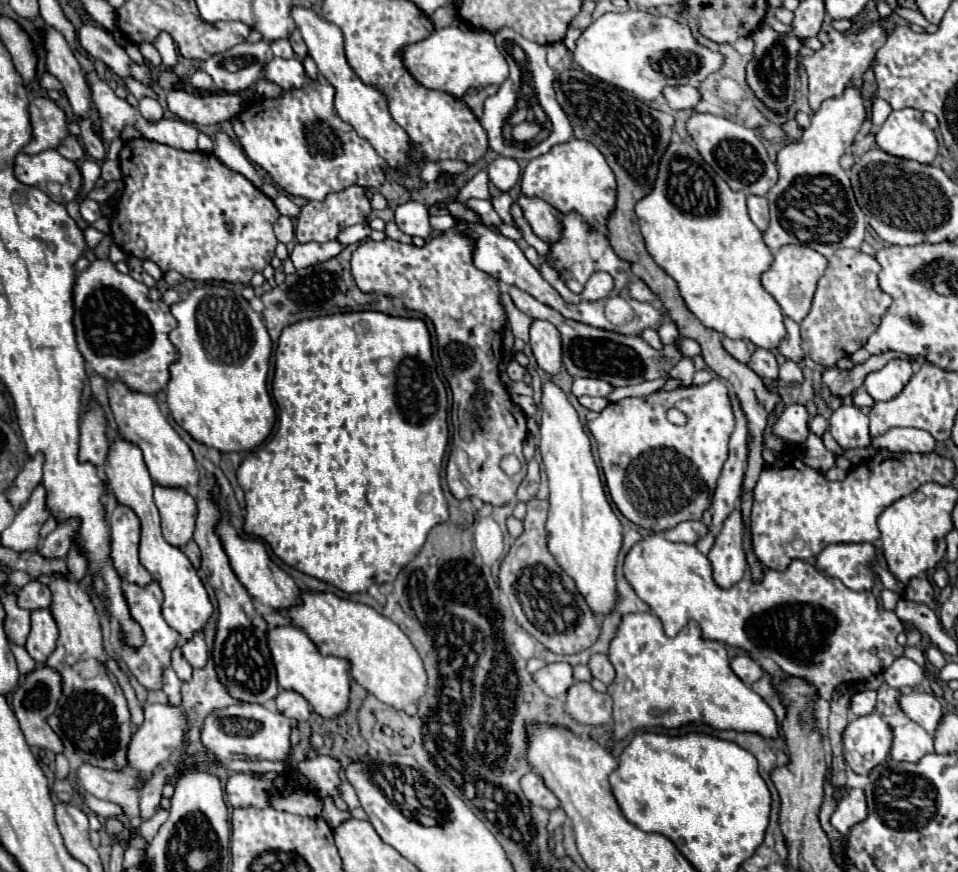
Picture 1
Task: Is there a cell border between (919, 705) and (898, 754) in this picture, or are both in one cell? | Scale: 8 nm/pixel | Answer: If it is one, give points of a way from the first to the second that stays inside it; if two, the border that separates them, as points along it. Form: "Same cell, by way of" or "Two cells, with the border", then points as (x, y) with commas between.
Two cells, with the border (911, 720), (913, 720), (915, 723), (918, 723), (921, 727), (923, 727), (923, 729), (925, 729), (925, 731), (927, 731), (929, 735), (934, 736)

